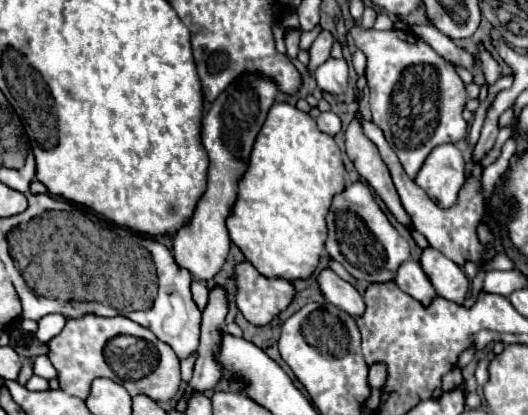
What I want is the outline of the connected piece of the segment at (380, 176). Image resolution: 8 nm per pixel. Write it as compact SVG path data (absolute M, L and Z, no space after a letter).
M351 121L345 129L345 147L359 175L375 189L375 193L383 199L383 203L395 215L395 219L401 225L413 229L411 217L405 213L401 199L397 197L397 189L393 189L389 169L385 169L385 163L381 161L377 147L361 133L361 125L357 125L357 121Z

